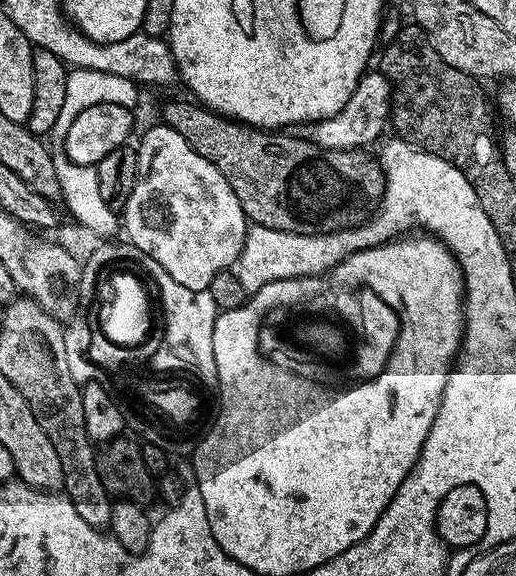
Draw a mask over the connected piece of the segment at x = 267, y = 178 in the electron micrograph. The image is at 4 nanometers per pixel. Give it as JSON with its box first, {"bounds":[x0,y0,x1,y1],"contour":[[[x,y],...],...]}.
{"bounds":[163,98,384,234],"contour":[[[176,98],[166,103],[163,125],[174,128],[198,156],[213,162],[218,172],[226,176],[226,184],[234,188],[234,196],[238,196],[238,204],[242,204],[242,212],[249,223],[294,234],[316,234],[320,225],[351,227],[363,223],[369,217],[368,209],[384,197],[384,171],[379,161],[363,149],[327,150],[310,140],[291,138],[288,132],[257,130],[229,120],[195,100],[187,101]]]}

